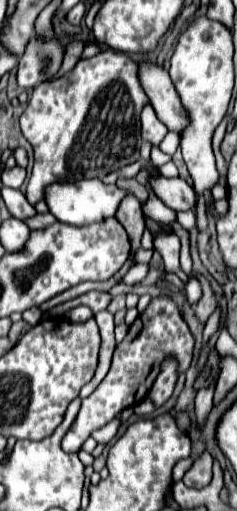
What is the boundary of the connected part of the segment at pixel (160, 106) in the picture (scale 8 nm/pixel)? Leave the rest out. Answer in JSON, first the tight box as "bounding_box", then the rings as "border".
{"bounding_box":[138,61,188,133],"border":[[[140,61],[138,75],[142,79],[142,89],[148,95],[148,101],[154,107],[160,121],[170,131],[182,133],[182,129],[188,125],[188,117],[176,95],[172,79],[168,77],[168,71],[158,63]]]}

